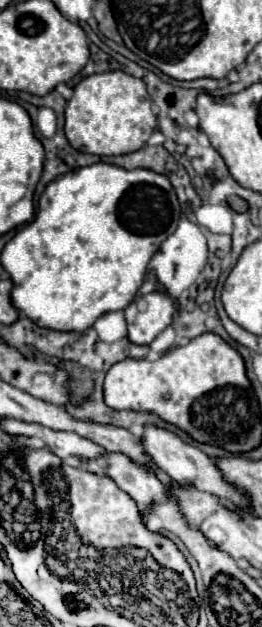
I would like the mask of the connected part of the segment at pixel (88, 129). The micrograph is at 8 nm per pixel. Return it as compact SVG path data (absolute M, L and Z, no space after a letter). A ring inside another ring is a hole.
M121 70L91 74L75 88L65 108L65 136L79 152L97 156L119 156L139 150L153 134L157 118L145 84Z

